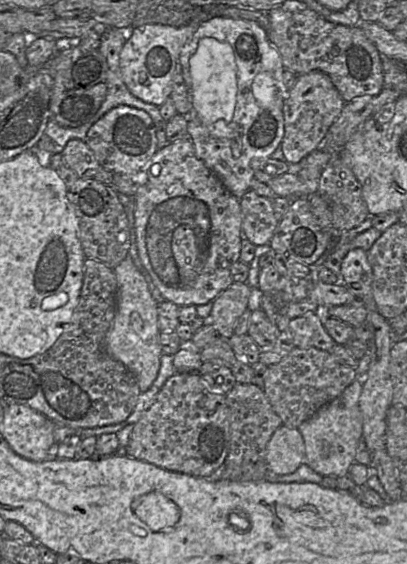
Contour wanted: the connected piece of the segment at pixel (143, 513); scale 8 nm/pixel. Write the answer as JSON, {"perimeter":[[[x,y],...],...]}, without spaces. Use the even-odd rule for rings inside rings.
{"perimeter":[[[149,492],[132,504],[134,514],[152,531],[173,527],[180,518],[178,506],[159,492]]]}

